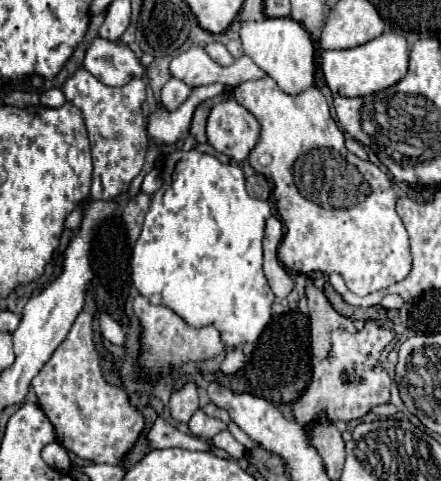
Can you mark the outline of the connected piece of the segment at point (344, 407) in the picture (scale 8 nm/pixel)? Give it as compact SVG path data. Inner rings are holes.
M366 321L362 331L348 333L336 329L332 333L332 351L324 361L316 361L312 367L312 383L306 393L292 405L294 419L302 425L308 425L318 419L320 413L326 413L326 419L352 421L364 417L374 405L390 401L390 389L393 380L386 369L378 363L382 349L394 339L394 333L378 327L374 321Z

